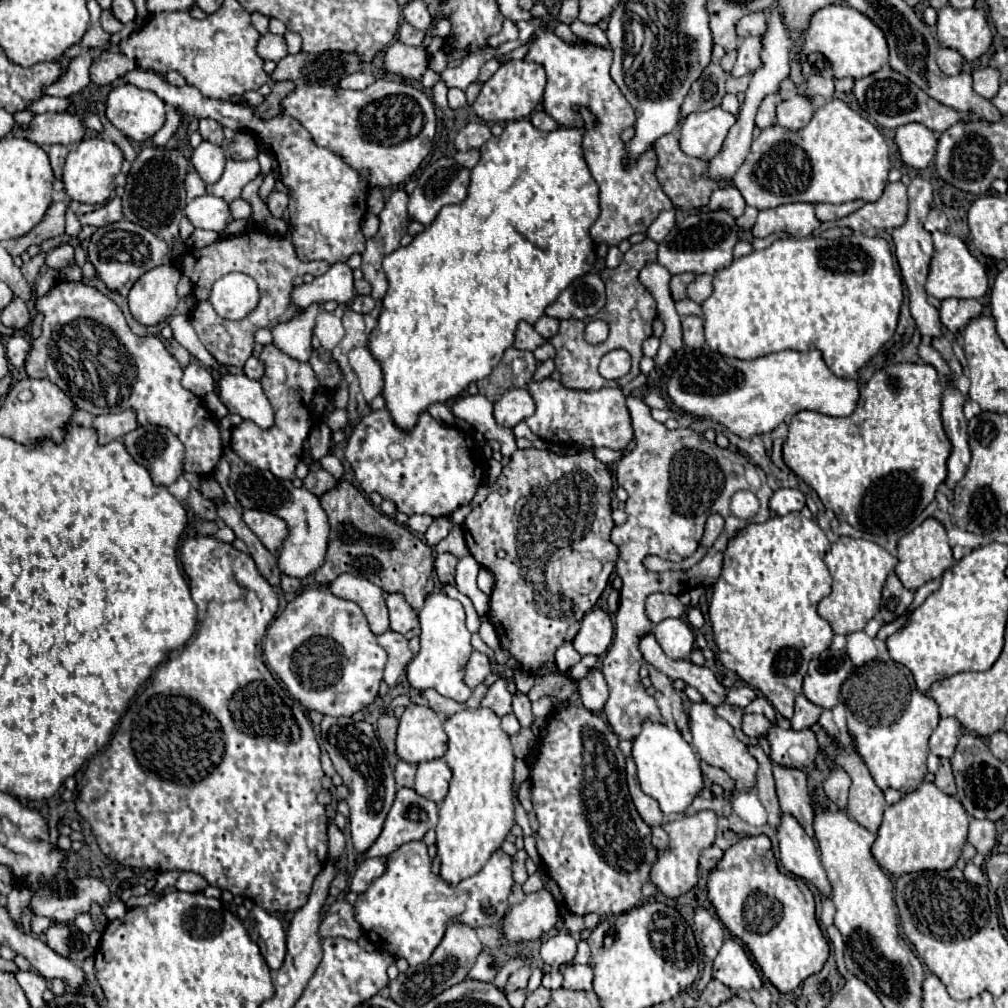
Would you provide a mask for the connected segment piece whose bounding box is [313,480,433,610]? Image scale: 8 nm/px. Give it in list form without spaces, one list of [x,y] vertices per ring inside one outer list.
[[[339,480],[333,490],[325,492],[321,506],[329,516],[331,534],[325,564],[313,572],[315,580],[329,584],[339,574],[349,572],[375,582],[385,592],[403,592],[411,608],[421,610],[429,596],[427,582],[433,578],[433,552],[427,542],[415,540],[415,534],[407,526],[377,512],[365,494],[347,480]]]

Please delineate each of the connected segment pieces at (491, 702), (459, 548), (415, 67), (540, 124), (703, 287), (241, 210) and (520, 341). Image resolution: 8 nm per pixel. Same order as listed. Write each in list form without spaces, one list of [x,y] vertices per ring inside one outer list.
[[[498,679],[495,684],[491,684],[487,696],[481,700],[481,708],[493,710],[497,716],[505,716],[511,710],[511,694],[507,692],[507,681]]]
[[[453,526],[453,528],[451,528],[449,536],[447,536],[445,542],[443,542],[443,552],[451,552],[451,554],[455,554],[457,558],[465,558],[465,556],[469,554],[461,526]]]
[[[393,42],[385,52],[385,70],[409,80],[419,80],[429,66],[429,52],[425,48],[405,46]]]
[[[535,112],[533,116],[531,116],[531,122],[539,128],[539,130],[545,130],[545,132],[551,132],[551,130],[555,130],[559,124],[549,116],[549,114],[545,114],[545,112]]]
[[[699,274],[695,282],[687,286],[687,298],[691,298],[697,304],[703,304],[713,290],[713,274]]]
[[[235,198],[235,202],[231,202],[229,206],[231,206],[231,214],[233,214],[235,220],[251,216],[251,206],[243,198]]]
[[[519,322],[519,326],[517,326],[517,332],[515,332],[515,348],[517,350],[535,350],[537,346],[541,346],[545,340],[533,330],[533,326],[531,324],[527,324],[527,322]]]

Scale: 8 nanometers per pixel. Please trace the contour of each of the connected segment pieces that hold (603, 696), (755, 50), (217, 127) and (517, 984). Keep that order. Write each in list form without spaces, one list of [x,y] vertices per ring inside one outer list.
[[[591,668],[583,680],[577,682],[581,704],[591,712],[599,712],[607,702],[607,682],[599,668]]]
[[[747,36],[739,40],[739,48],[737,48],[737,60],[733,66],[731,76],[745,76],[745,74],[753,74],[759,66],[763,66],[759,54],[761,54],[763,42],[759,36]]]
[[[203,118],[203,120],[199,120],[199,134],[203,136],[203,140],[207,140],[207,142],[215,142],[217,146],[221,146],[221,144],[225,142],[221,124],[215,122],[215,120],[211,120],[211,118]]]
[[[523,966],[519,968],[517,972],[513,972],[505,984],[505,992],[513,992],[517,988],[525,988],[527,982],[529,982],[529,976],[531,976],[531,968],[529,966]]]

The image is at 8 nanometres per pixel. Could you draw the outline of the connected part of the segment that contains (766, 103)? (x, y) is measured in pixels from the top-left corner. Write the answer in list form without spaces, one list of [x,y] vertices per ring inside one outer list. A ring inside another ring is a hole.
[[[769,94],[767,98],[763,98],[763,102],[761,102],[759,110],[757,110],[757,118],[755,118],[755,124],[761,130],[773,124],[773,120],[775,120],[775,108],[777,108],[779,102],[781,102],[779,94]]]

